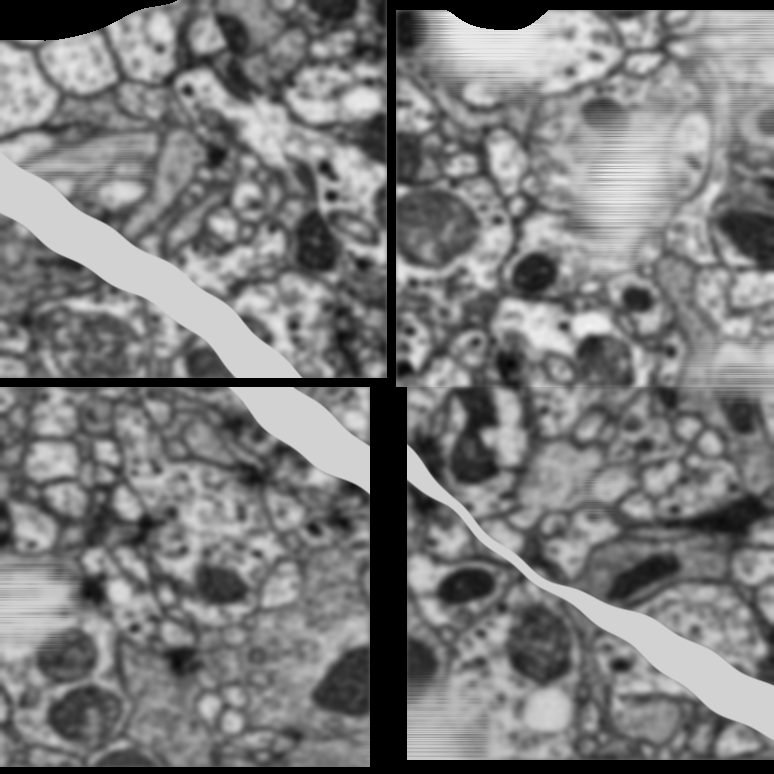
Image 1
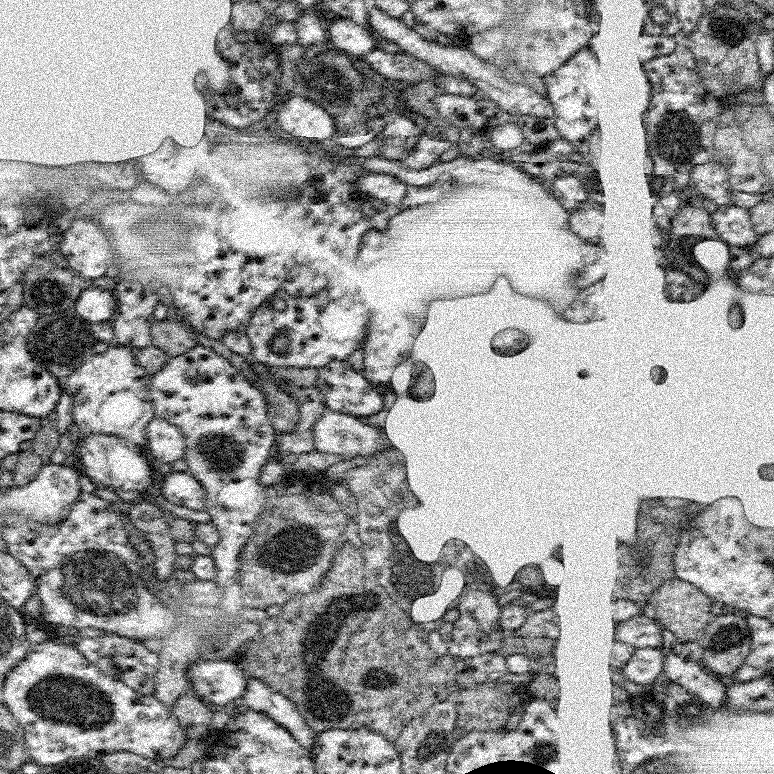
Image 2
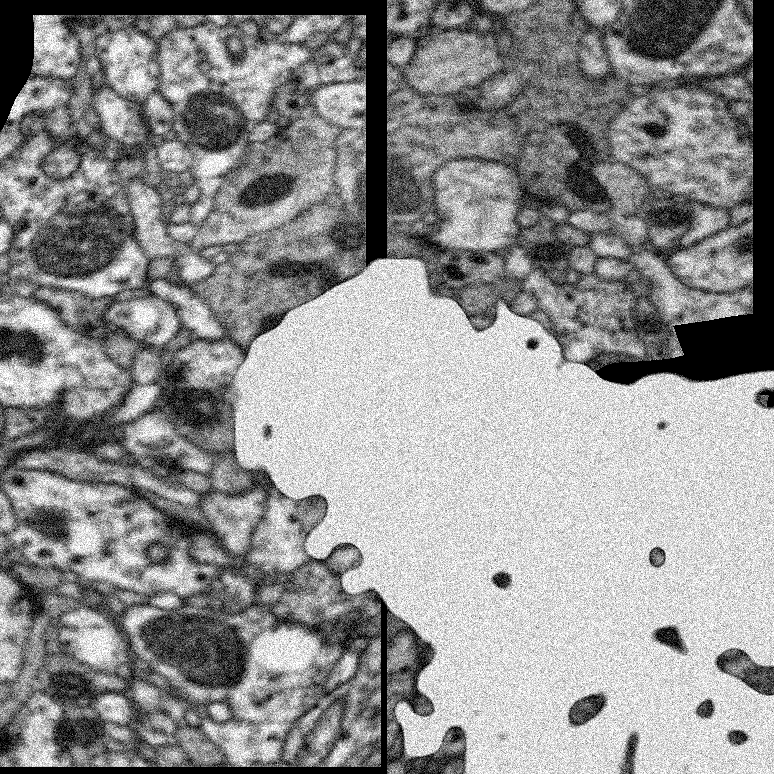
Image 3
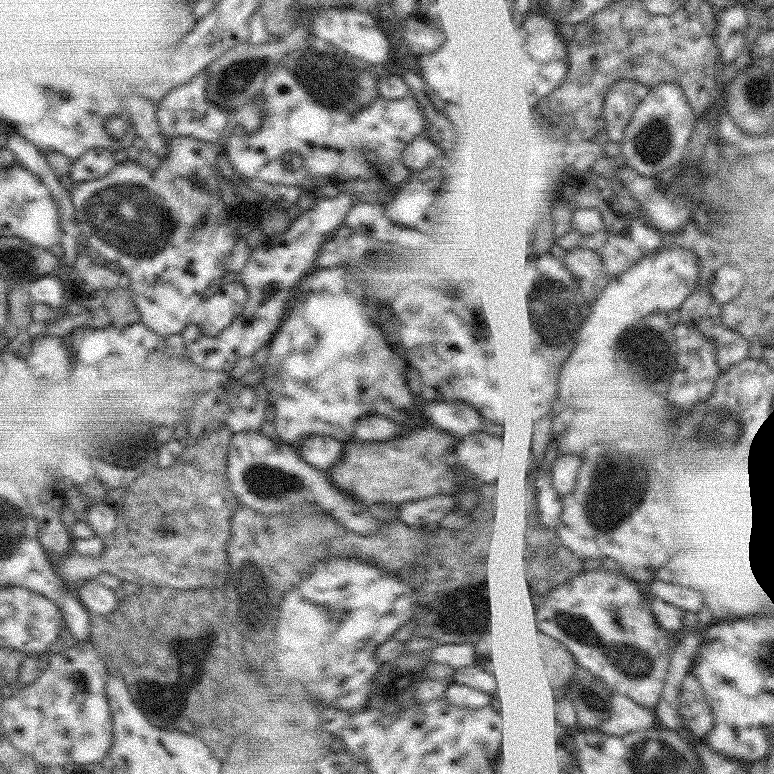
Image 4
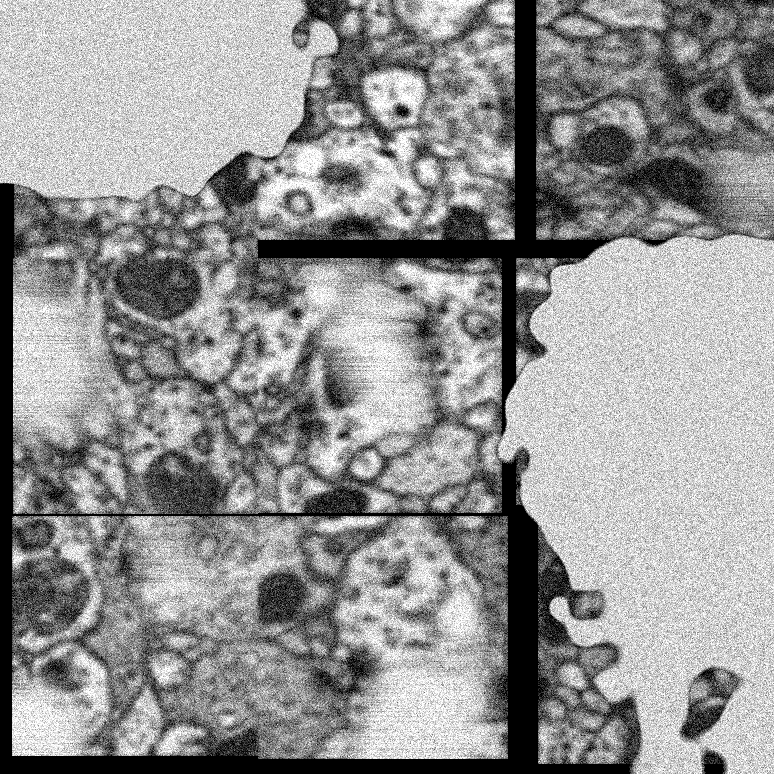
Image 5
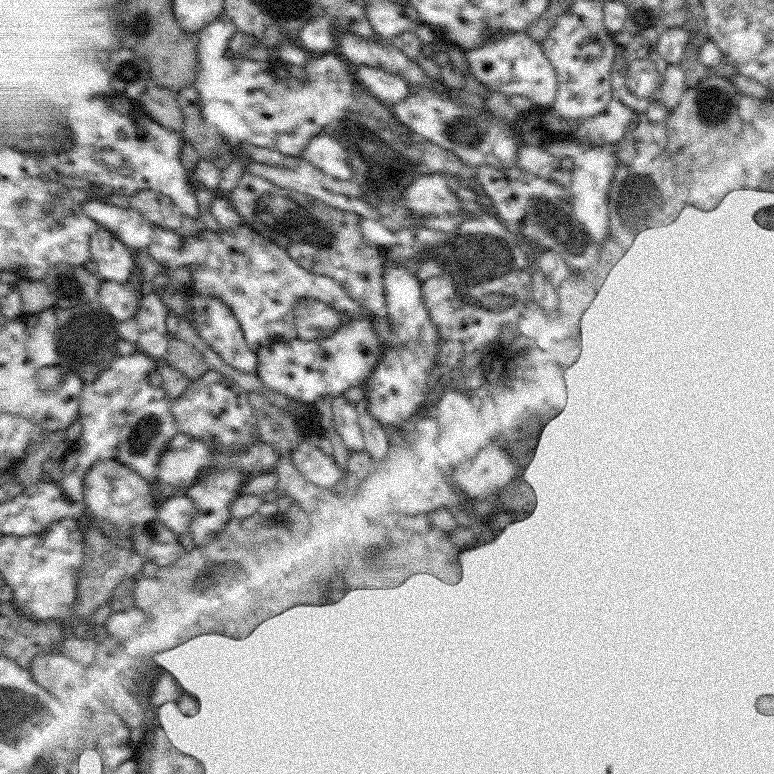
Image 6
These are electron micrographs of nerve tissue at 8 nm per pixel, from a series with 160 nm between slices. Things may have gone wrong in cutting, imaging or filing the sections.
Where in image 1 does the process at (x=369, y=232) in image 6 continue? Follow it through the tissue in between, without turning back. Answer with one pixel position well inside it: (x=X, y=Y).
(x=615, y=374)

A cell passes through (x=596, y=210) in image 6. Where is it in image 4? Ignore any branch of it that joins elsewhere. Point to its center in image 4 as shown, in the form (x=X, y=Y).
(x=660, y=129)

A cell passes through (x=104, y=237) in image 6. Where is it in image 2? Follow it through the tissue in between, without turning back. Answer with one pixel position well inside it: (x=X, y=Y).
(x=89, y=254)

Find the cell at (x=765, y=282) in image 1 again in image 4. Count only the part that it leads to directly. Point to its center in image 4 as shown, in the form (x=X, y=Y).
(x=664, y=282)

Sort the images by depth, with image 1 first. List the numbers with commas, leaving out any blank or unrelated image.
1, 5, 4, 3, 2, 6

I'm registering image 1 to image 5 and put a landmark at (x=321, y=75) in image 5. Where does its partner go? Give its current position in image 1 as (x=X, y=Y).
(x=432, y=123)

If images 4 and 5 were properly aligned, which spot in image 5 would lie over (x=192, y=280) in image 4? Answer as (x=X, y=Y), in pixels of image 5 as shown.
(x=223, y=332)

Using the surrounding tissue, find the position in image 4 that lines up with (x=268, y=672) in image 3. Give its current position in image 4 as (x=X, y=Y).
(x=176, y=237)

